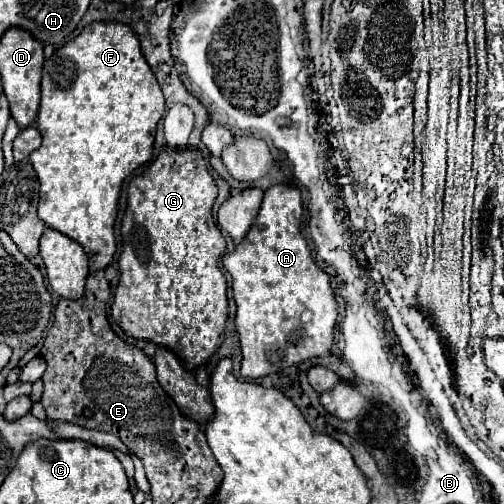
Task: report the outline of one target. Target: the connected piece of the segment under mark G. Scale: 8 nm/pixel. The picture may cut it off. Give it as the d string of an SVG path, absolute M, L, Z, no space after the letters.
M167 146L141 176L131 180L127 192L129 206L121 224L121 278L115 290L111 316L127 336L165 346L187 366L187 370L193 370L205 364L219 350L225 338L225 320L229 312L227 280L219 270L219 258L225 254L225 240L211 214L217 198L215 180L199 150L177 150Z

